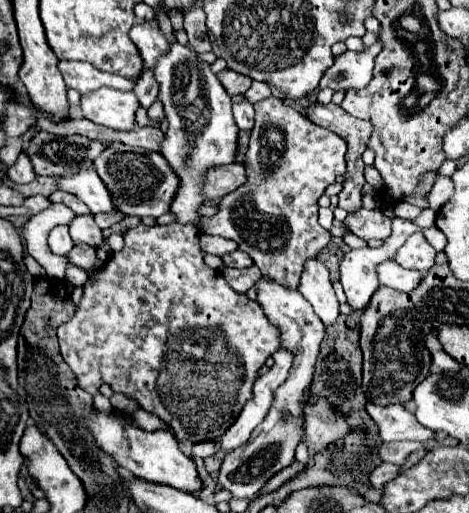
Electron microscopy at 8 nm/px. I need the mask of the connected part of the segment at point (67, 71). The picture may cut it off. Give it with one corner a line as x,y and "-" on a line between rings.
60,61
58,69
60,69
66,85
72,87
72,89
78,89
80,93
88,93
88,91
100,89
102,85
114,87
114,89
122,89
122,91
132,91
134,89
134,81
132,79
126,79
122,75
112,75
112,73
98,71
90,63

